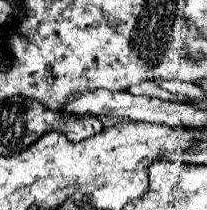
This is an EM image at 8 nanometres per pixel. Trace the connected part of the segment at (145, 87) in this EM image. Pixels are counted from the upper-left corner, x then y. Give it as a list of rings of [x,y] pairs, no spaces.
[[[142,82],[138,86],[132,86],[128,88],[130,94],[144,94],[144,96],[154,96],[154,98],[162,98],[162,100],[178,100],[178,98],[184,98],[180,94],[172,94],[168,90],[162,90],[156,82]]]

